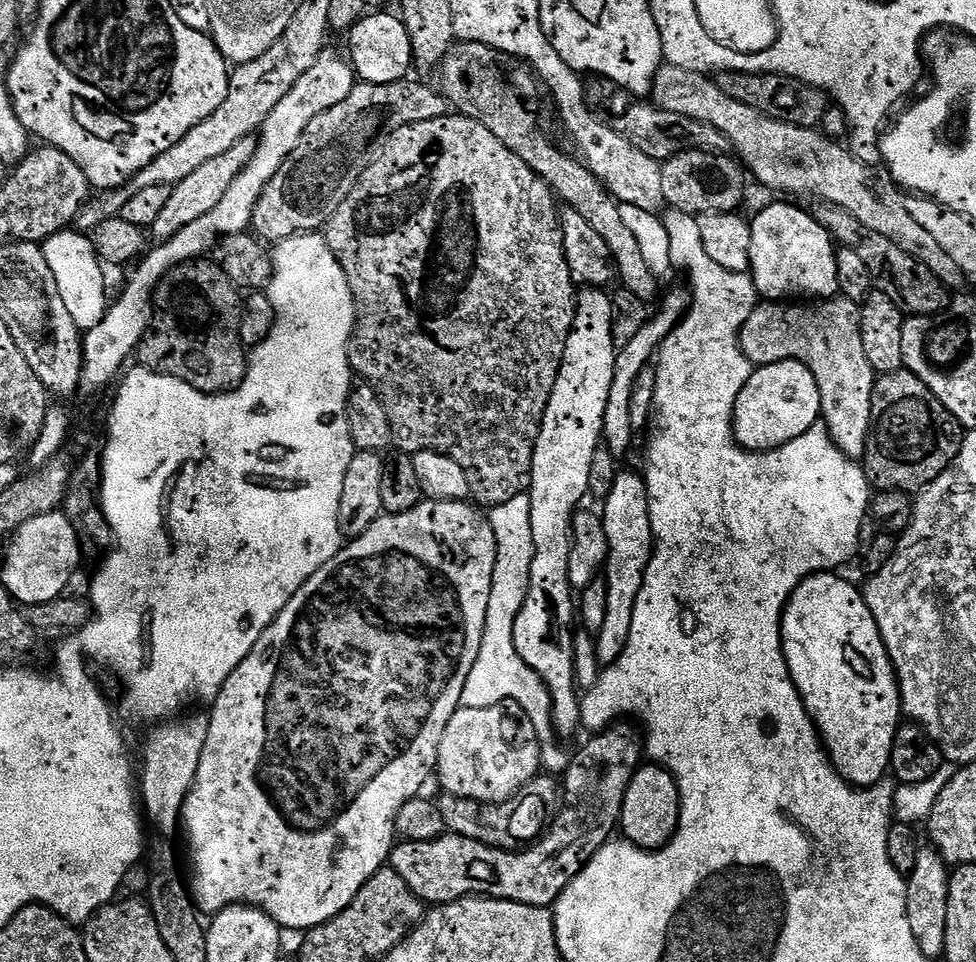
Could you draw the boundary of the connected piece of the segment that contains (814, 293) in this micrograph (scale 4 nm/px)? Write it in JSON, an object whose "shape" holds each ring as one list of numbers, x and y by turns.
{"shape":[[793,203,772,204,764,208,756,217,751,217,752,241,750,242,750,275,756,282,757,293,765,301,780,302,785,298,832,298,840,291,838,266,836,265,837,249,827,228,817,223,810,213,794,208]]}

